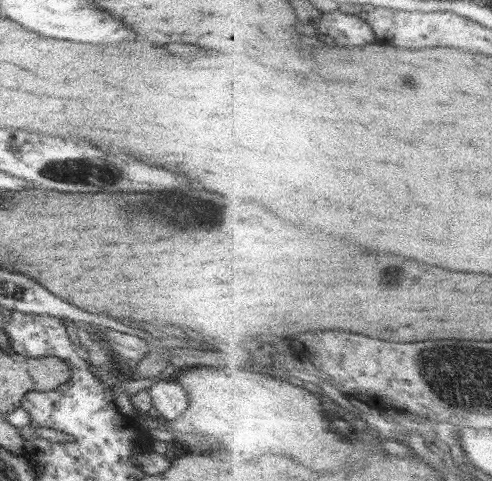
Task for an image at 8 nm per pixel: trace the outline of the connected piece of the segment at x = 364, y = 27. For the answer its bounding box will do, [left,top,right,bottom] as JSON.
[315,10,380,46]

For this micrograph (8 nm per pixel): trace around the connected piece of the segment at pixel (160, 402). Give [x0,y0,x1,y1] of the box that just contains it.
[148,377,190,422]

